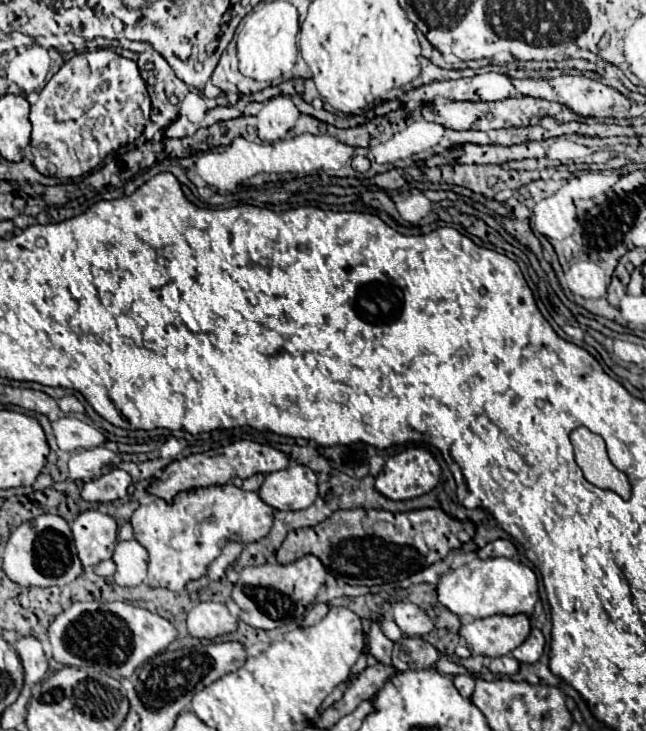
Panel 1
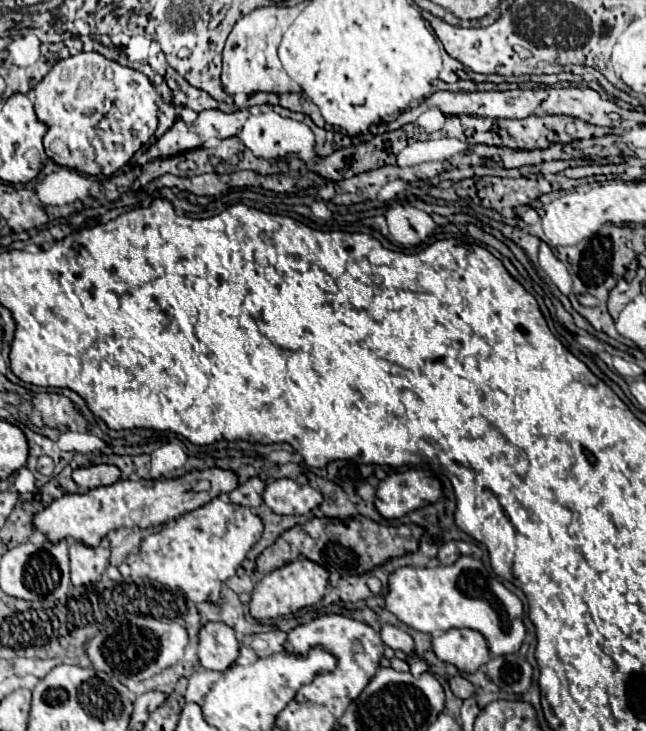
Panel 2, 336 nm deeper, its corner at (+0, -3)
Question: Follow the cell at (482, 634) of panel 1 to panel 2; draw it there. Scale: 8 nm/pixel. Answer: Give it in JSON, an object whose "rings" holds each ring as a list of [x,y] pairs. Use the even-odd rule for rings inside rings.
{"rings":[[[450,629],[432,639],[432,649],[440,661],[450,663],[464,673],[474,673],[490,661],[484,637],[472,629]]]}

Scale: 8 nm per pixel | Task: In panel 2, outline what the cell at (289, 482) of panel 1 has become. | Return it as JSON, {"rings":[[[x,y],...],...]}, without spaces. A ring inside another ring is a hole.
{"rings":[[[276,479],[266,485],[264,503],[278,515],[306,515],[320,507],[322,495],[310,485],[298,485],[292,479]]]}

